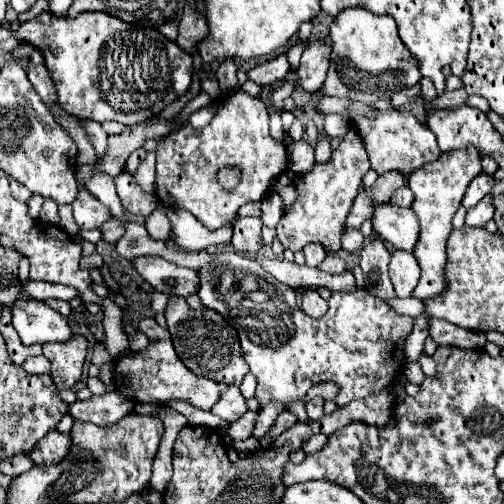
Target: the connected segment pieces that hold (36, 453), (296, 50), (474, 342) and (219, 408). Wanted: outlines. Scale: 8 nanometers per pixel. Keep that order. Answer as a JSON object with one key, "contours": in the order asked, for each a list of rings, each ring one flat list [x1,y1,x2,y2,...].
{"contours":[[[48,432,28,454,30,460,38,466,54,466,58,462,62,462,62,458,66,456,68,448,72,444,72,438,68,434,62,432]],[[299,40,288,52,287,57,288,61,290,63,290,66,294,68,295,70,298,69,298,66,300,65,300,59,302,56,302,53,304,51,304,43]],[[434,320,430,324,430,336,440,346,458,346,458,348,482,348,486,344,486,336,482,332,470,332,458,326,452,326,446,320]],[[226,386,222,396,220,396,220,402,212,408,212,412,216,416,220,416,222,420,226,422,236,422,242,414,248,412,248,406,246,406,246,398,242,396,242,392,238,390,238,386]]]}

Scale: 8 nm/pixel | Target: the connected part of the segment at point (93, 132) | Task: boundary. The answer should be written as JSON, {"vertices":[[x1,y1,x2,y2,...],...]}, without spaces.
{"vertices":[[86,122,86,130,88,130,88,140,92,142,96,154,104,156,104,154,106,154,106,148,108,148,108,146,106,146,108,134,102,130,102,126,100,126,98,122]]}

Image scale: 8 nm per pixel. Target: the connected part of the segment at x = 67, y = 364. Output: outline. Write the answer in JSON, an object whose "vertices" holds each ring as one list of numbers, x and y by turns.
{"vertices":[[72,336,70,340,58,344,44,344,44,356,52,364,50,378,58,390,74,388,82,376,82,364,86,358,88,340,84,336]]}

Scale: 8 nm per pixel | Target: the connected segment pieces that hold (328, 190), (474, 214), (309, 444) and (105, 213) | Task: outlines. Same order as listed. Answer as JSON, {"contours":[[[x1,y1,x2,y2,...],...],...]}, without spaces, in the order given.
{"contours":[[[348,130,340,146,332,152,328,162,314,164,314,168,306,174,296,176,294,188,298,192,298,200,284,212,276,226,276,234,284,248,292,252,302,250,306,244,318,242,326,248,326,252,340,252,340,238,344,232,346,216,352,208,352,202,360,190,362,176,370,170,370,162,362,144,362,136,358,132]],[[484,196,476,206,468,208,466,212,466,226,470,228,482,228,488,220,494,216,494,206,490,202,490,196]],[[318,434,318,436,308,438,306,444,302,446,302,450,304,450,306,454,314,454,314,452,320,452,320,450,324,448,324,444,326,444,326,436,324,436,324,434]],[[86,188,78,192,76,200,72,202,73,217,76,224,82,230,99,229,106,218,110,218,110,212,104,208]]]}

